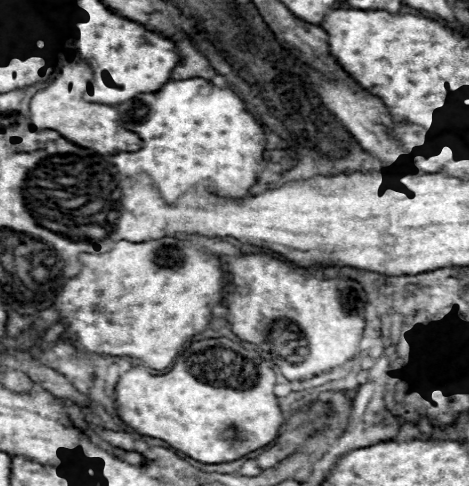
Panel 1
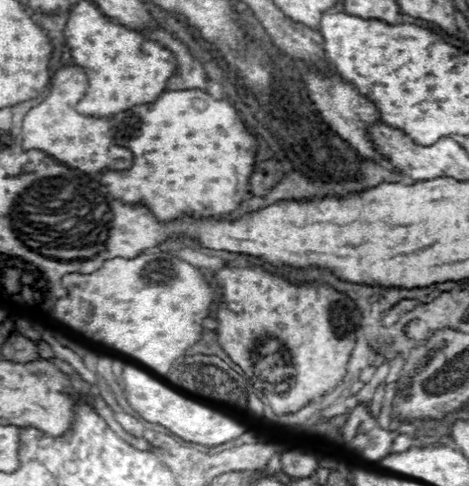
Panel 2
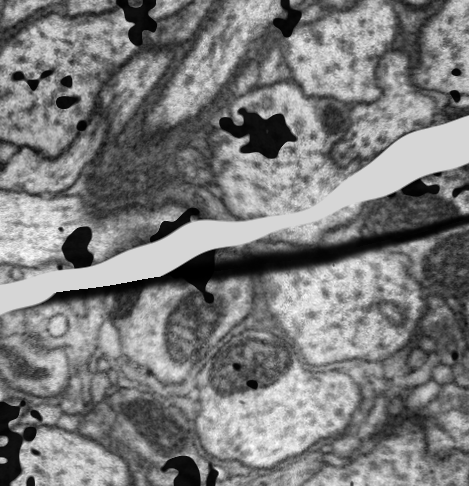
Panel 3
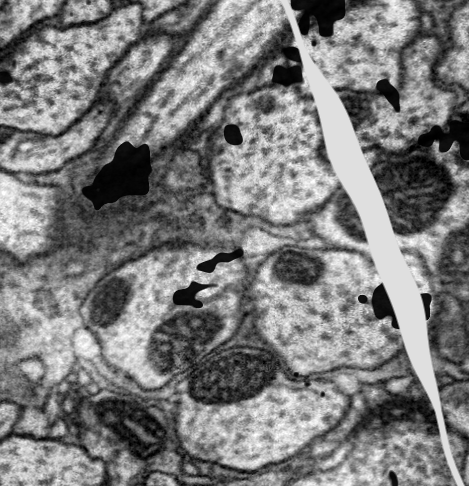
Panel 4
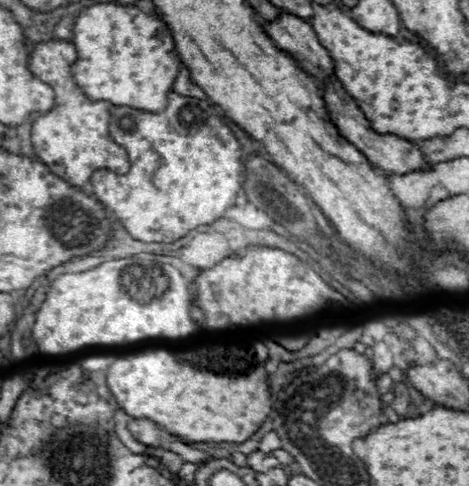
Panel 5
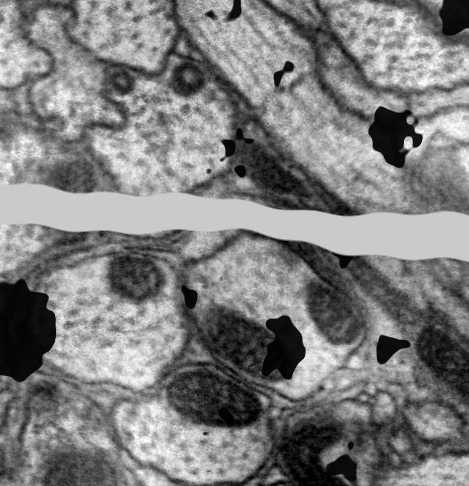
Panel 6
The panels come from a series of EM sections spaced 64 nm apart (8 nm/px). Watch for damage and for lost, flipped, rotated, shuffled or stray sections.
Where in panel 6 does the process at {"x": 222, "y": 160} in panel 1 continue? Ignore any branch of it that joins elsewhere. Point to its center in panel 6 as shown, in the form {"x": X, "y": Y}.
{"x": 178, "y": 129}

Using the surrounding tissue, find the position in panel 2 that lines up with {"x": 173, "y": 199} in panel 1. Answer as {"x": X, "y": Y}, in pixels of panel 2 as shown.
{"x": 167, "y": 214}

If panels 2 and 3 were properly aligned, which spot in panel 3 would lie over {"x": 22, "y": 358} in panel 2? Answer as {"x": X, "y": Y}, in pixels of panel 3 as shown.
{"x": 463, "y": 385}

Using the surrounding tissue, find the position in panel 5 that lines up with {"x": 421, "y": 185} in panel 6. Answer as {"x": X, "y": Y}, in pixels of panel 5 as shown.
{"x": 425, "y": 237}

